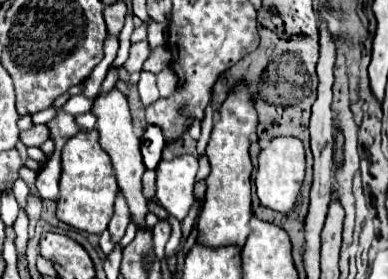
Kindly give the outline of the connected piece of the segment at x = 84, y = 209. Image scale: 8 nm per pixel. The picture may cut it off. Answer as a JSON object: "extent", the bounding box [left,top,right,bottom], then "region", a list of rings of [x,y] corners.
{"extent":[57,130,119,234],"region":[[[81,130],[65,144],[61,154],[61,168],[57,218],[77,230],[101,234],[113,216],[113,202],[119,186],[115,186],[115,174],[111,174],[111,160],[99,146],[97,130]]]}

